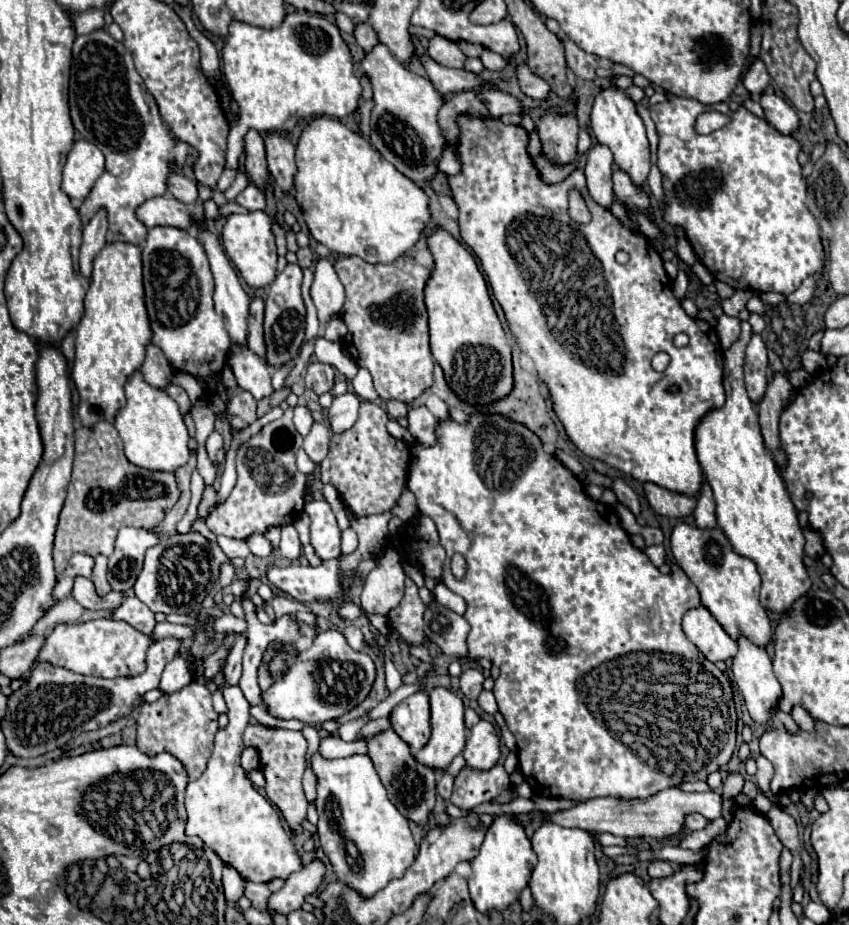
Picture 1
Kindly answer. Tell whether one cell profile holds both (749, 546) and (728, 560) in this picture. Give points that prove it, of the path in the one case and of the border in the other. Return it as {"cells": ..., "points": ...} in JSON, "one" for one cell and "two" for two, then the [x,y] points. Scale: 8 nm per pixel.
{"cells":"two","points":[[717,526],[719,530],[724,532],[728,541],[730,541],[732,549],[738,555],[747,557],[756,564],[761,577],[759,600],[767,610]]}

